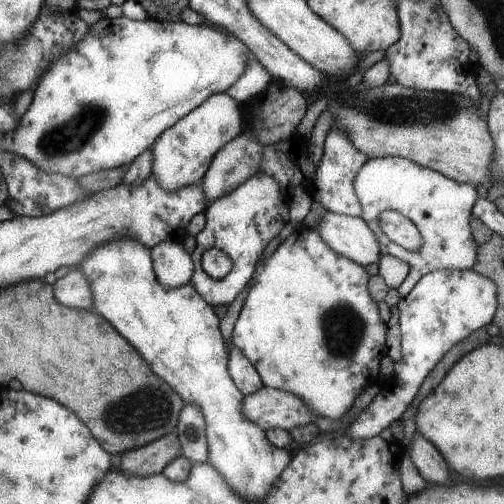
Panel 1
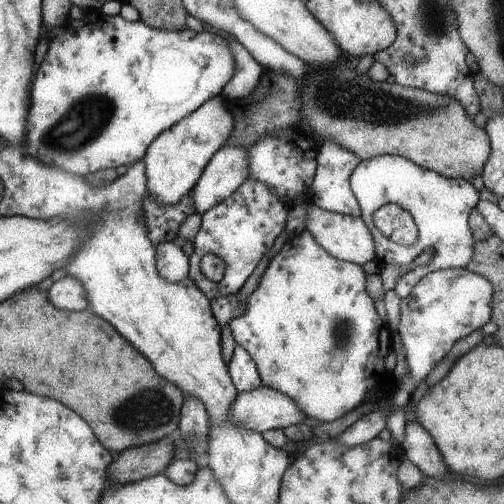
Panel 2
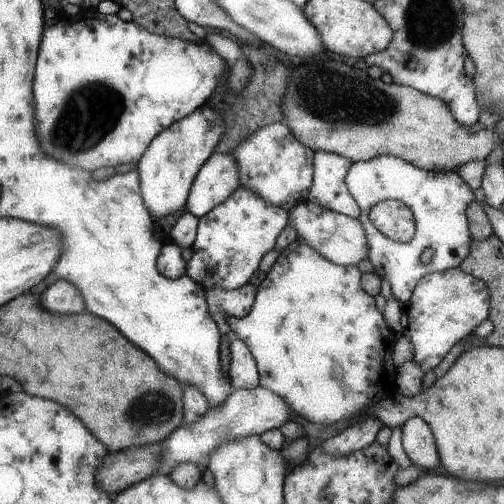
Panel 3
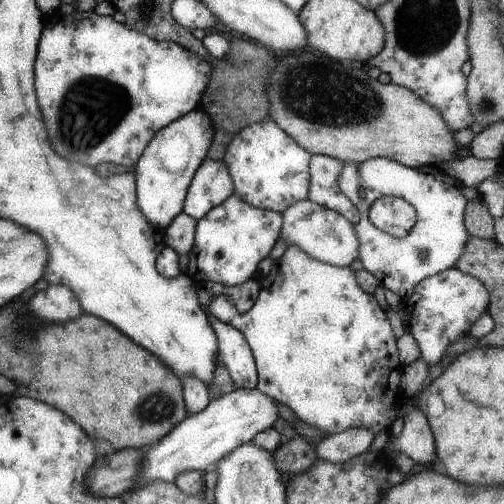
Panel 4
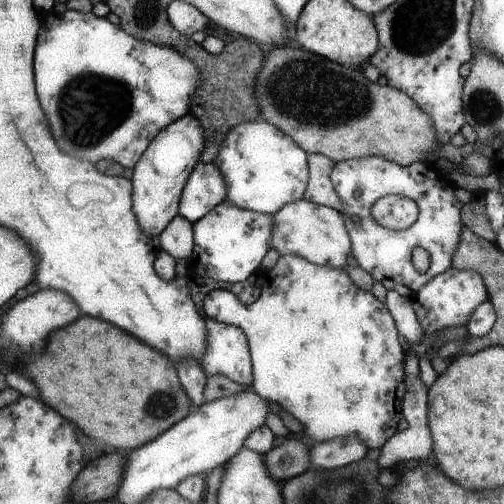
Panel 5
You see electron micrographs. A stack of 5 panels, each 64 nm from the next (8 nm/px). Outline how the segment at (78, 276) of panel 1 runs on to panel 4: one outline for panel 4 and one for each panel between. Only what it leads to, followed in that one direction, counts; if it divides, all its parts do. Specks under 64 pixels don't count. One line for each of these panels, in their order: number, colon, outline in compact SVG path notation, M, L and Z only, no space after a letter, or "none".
2: M65 276L53 282L47 296L53 306L65 310L83 310L89 302L83 284L75 276Z
3: M67 280L53 282L43 294L43 308L55 314L77 314L85 310L85 300L75 284Z
4: M47 286L31 298L27 312L31 312L31 316L37 320L63 322L83 314L83 308L69 286Z

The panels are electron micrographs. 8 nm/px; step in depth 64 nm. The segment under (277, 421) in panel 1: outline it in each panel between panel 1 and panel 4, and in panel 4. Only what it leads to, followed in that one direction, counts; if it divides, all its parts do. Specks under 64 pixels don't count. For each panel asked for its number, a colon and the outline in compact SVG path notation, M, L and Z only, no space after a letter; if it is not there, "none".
2: M267 386L237 394L231 406L231 422L261 434L301 424L305 418L305 412L293 398Z
3: M253 388L253 390L235 390L227 396L227 400L205 412L205 416L195 424L181 424L173 434L169 434L163 440L163 452L161 452L161 464L157 474L169 476L169 472L175 470L177 464L195 464L201 456L211 456L215 448L221 444L227 444L229 440L243 438L243 436L261 436L269 430L279 430L281 424L291 420L291 406L275 392L267 388Z
4: M235 388L229 394L211 398L211 402L201 412L189 414L167 436L163 436L157 444L145 450L143 462L141 462L141 474L137 476L135 486L131 490L135 490L137 486L141 488L153 480L173 484L175 476L187 470L197 470L203 474L207 466L213 466L219 458L229 454L233 448L243 446L245 442L251 442L255 434L271 428L281 418L277 408L279 408L279 402L263 394L259 388L255 390Z

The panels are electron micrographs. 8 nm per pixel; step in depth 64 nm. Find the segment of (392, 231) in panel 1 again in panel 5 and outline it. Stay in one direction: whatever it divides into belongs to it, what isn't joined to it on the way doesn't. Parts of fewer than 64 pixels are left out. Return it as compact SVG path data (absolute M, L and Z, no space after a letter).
M383 196L375 200L371 208L371 216L375 218L375 222L395 232L411 228L417 220L417 214L419 214L417 204L411 198L403 196Z

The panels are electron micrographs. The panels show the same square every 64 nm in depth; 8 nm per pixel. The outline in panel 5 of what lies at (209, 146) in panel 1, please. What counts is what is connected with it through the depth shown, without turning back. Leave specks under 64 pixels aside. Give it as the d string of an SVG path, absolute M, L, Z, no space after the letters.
M191 114L171 122L167 128L155 134L155 138L149 142L137 164L133 166L133 204L131 210L143 230L143 234L157 238L163 228L179 214L179 202L183 188L187 184L189 174L193 172L195 164L199 164L199 156L205 148L205 134L203 124L197 122Z

